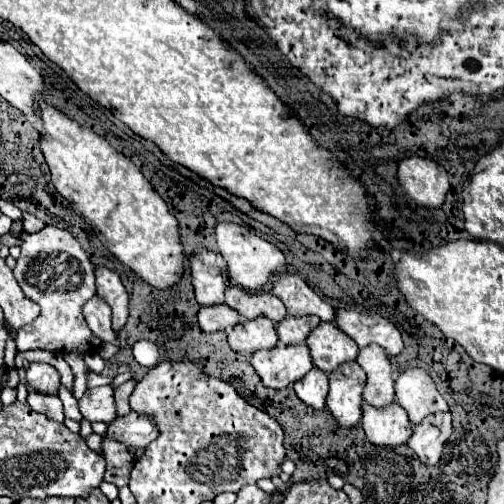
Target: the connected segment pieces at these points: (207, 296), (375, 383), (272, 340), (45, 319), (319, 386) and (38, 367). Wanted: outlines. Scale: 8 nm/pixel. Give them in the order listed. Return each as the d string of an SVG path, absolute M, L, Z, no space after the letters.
M198 248L190 258L190 274L192 274L192 286L194 296L198 304L222 304L224 302L224 288L226 282L220 274L220 268L216 266L216 254L206 248Z
M378 344L360 348L356 362L364 368L368 380L362 392L364 402L372 406L384 406L394 402L394 370L388 354Z
M266 316L238 322L228 330L228 344L240 354L252 354L256 350L268 350L278 344L274 322Z
M44 226L40 232L22 234L20 248L22 254L14 268L16 282L30 300L40 304L42 312L32 324L18 330L18 350L24 352L40 348L56 354L66 354L70 350L78 350L82 354L98 352L102 340L92 334L82 314L82 306L88 296L96 294L94 266L74 234L58 226Z
M312 368L306 376L296 380L292 388L302 402L316 410L322 410L326 406L324 396L328 394L328 374L320 372L320 368Z
M32 362L26 368L26 380L28 380L28 386L44 394L56 394L60 384L60 376L56 368L52 368L50 364L40 364L40 362Z

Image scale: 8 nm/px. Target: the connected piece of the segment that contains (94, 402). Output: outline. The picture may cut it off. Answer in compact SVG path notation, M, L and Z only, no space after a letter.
M110 386L88 388L86 394L78 400L80 412L90 422L104 422L110 424L116 418L114 406L114 390Z

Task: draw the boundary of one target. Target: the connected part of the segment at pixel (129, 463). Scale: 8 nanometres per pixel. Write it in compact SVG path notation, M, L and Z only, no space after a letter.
M108 436L102 440L102 454L106 460L106 482L116 484L118 488L126 486L130 480L130 470L134 466L134 456L128 452L128 448Z

